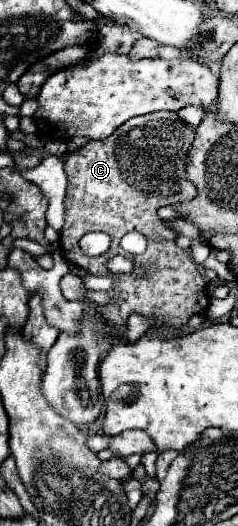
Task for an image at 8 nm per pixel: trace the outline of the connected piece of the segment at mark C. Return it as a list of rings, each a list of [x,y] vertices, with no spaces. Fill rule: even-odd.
[[[151,112],[151,114],[143,114],[143,116],[135,116],[135,118],[127,120],[109,138],[89,140],[77,152],[71,152],[71,154],[63,156],[65,174],[67,174],[69,184],[67,184],[67,194],[65,194],[65,226],[59,232],[61,234],[59,244],[61,244],[65,260],[79,266],[79,268],[89,270],[95,276],[107,276],[105,262],[111,256],[123,254],[123,248],[119,246],[119,240],[127,232],[137,230],[149,242],[147,250],[141,256],[133,256],[135,270],[131,274],[119,274],[117,276],[117,282],[111,290],[111,302],[103,308],[97,308],[103,314],[103,318],[117,328],[125,328],[127,316],[131,312],[143,314],[147,318],[153,316],[157,326],[163,326],[163,324],[183,326],[183,324],[187,324],[187,320],[193,314],[203,314],[209,308],[207,282],[203,280],[201,272],[197,270],[191,254],[177,246],[177,242],[175,242],[177,232],[157,216],[157,210],[161,206],[187,202],[187,200],[193,200],[195,194],[197,194],[195,186],[185,176],[185,160],[187,160],[187,152],[191,148],[193,138],[195,138],[195,128],[189,126],[187,122],[183,122],[175,112]],[[93,230],[101,230],[101,232],[107,232],[111,236],[111,248],[97,258],[85,256],[79,248],[79,238],[87,232],[93,232]],[[141,266],[147,268],[145,274],[139,274],[137,268],[141,268]]]

